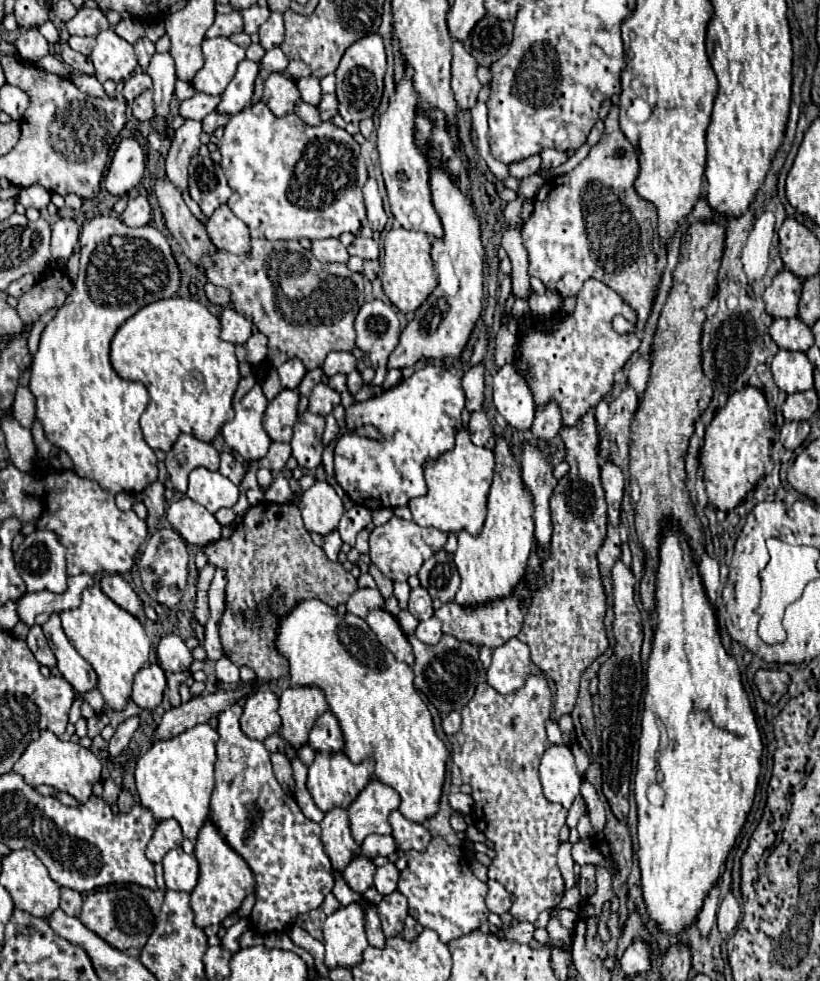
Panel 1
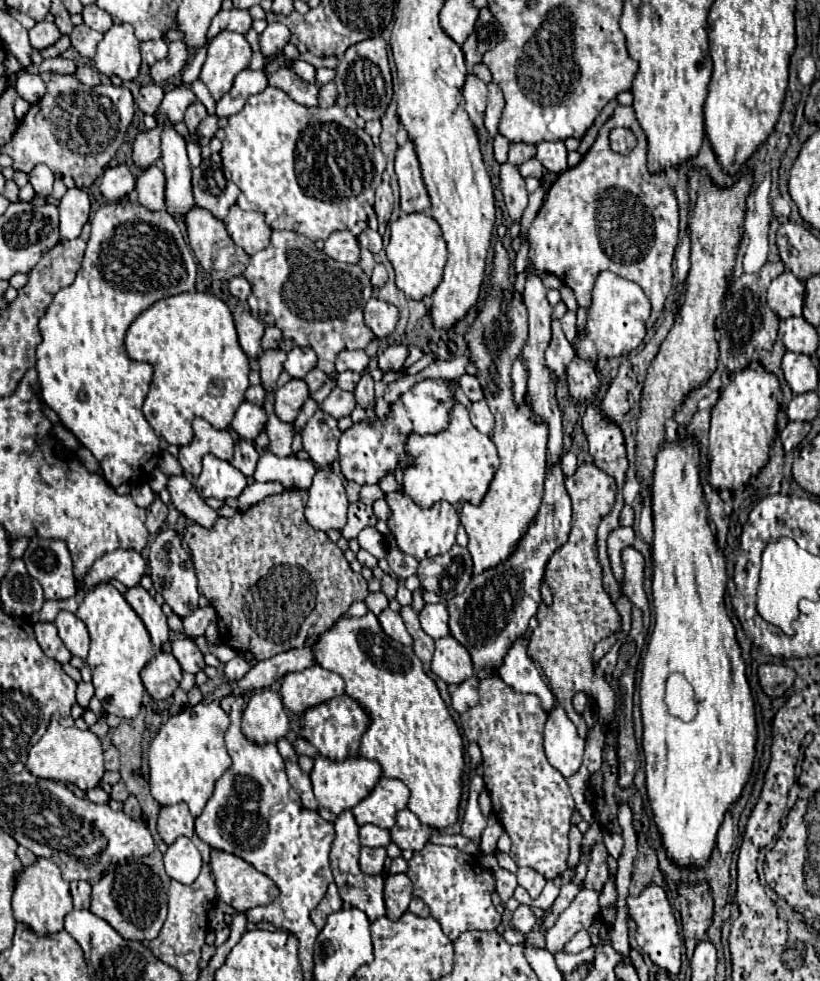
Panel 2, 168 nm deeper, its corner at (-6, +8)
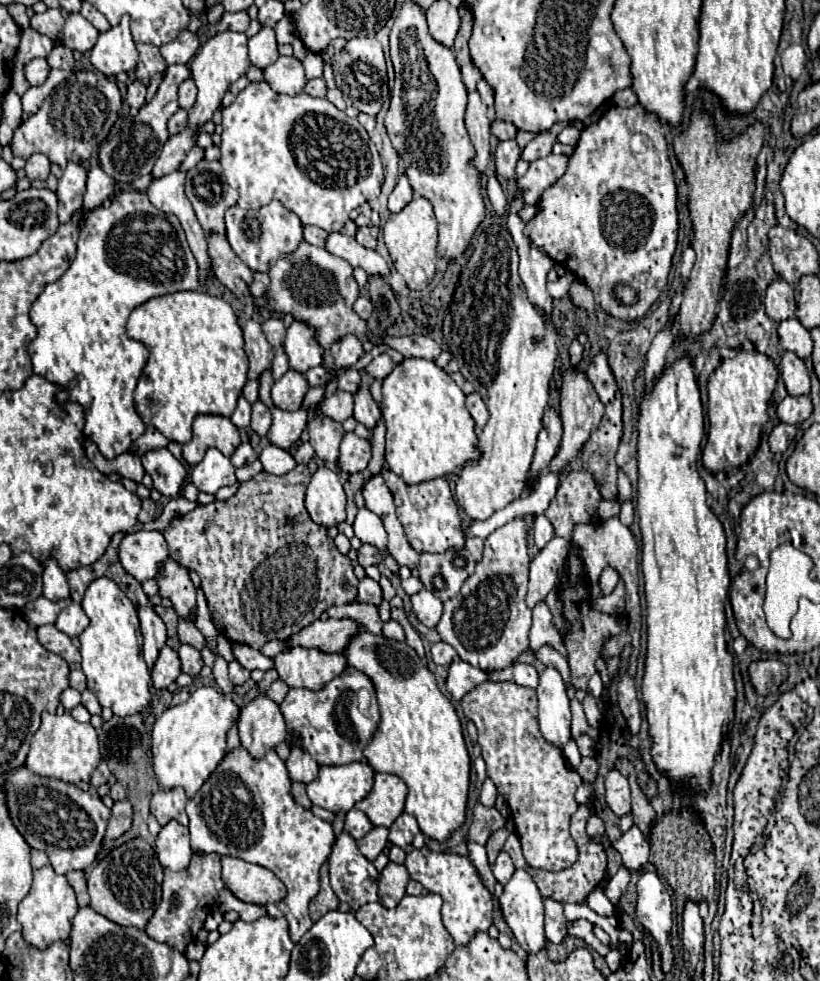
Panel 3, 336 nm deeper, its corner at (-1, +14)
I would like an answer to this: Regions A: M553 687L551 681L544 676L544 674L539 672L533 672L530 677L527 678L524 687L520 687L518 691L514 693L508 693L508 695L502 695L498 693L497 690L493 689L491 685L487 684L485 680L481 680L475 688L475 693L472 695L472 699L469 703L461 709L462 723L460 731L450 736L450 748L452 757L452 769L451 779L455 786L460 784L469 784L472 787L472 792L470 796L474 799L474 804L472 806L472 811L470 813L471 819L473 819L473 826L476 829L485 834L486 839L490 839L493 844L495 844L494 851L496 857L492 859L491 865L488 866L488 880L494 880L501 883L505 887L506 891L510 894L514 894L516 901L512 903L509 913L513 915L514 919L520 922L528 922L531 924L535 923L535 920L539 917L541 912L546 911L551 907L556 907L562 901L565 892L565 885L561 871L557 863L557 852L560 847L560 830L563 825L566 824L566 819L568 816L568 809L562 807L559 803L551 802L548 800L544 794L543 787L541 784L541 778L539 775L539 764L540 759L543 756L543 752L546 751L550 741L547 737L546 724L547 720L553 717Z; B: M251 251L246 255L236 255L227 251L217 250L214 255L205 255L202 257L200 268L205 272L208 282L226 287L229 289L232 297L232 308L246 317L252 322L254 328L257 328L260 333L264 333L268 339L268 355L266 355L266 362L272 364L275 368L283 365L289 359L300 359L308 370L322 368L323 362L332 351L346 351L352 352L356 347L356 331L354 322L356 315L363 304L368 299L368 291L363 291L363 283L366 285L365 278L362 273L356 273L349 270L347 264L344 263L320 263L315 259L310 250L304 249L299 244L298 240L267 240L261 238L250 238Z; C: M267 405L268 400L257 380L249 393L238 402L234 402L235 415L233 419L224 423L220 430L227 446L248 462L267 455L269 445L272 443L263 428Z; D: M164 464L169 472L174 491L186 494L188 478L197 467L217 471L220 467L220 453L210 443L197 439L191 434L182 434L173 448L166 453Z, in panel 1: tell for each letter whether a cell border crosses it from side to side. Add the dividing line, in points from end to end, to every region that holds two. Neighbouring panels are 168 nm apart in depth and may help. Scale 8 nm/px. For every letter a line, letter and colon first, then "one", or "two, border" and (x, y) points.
A: one
B: one
C: one
D: one

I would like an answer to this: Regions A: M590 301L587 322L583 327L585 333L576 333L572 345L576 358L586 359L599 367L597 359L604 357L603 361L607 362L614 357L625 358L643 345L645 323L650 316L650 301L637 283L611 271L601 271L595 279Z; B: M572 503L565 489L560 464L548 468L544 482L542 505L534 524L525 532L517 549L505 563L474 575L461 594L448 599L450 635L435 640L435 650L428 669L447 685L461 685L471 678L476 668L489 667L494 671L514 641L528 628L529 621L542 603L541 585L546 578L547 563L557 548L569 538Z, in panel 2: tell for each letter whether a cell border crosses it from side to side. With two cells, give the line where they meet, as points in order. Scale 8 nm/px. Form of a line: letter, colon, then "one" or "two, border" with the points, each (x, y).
A: one
B: two, border (450, 635), (466, 649), (475, 668)

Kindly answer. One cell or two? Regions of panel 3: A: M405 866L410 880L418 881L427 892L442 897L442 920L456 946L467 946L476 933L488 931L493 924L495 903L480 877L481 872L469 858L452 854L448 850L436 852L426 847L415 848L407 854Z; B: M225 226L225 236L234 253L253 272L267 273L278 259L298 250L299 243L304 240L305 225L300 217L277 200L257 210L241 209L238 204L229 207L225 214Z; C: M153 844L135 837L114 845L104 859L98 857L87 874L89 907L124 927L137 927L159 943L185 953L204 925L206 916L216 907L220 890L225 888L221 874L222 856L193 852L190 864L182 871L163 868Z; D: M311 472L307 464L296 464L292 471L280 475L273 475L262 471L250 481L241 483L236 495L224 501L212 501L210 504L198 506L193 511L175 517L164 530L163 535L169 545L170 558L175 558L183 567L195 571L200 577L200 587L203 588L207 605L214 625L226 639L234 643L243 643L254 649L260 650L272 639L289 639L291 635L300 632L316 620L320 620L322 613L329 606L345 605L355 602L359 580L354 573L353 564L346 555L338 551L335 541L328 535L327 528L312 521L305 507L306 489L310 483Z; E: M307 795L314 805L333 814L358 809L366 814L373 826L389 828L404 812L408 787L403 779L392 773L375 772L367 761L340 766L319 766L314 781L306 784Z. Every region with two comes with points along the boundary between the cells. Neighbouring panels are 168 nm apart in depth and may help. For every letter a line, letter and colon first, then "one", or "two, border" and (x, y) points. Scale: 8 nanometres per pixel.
A: one
B: one
C: two, border (163, 868), (159, 903), (147, 921), (145, 929)
D: one
E: two, border (375, 772), (371, 788), (363, 798), (353, 805), (354, 807)

